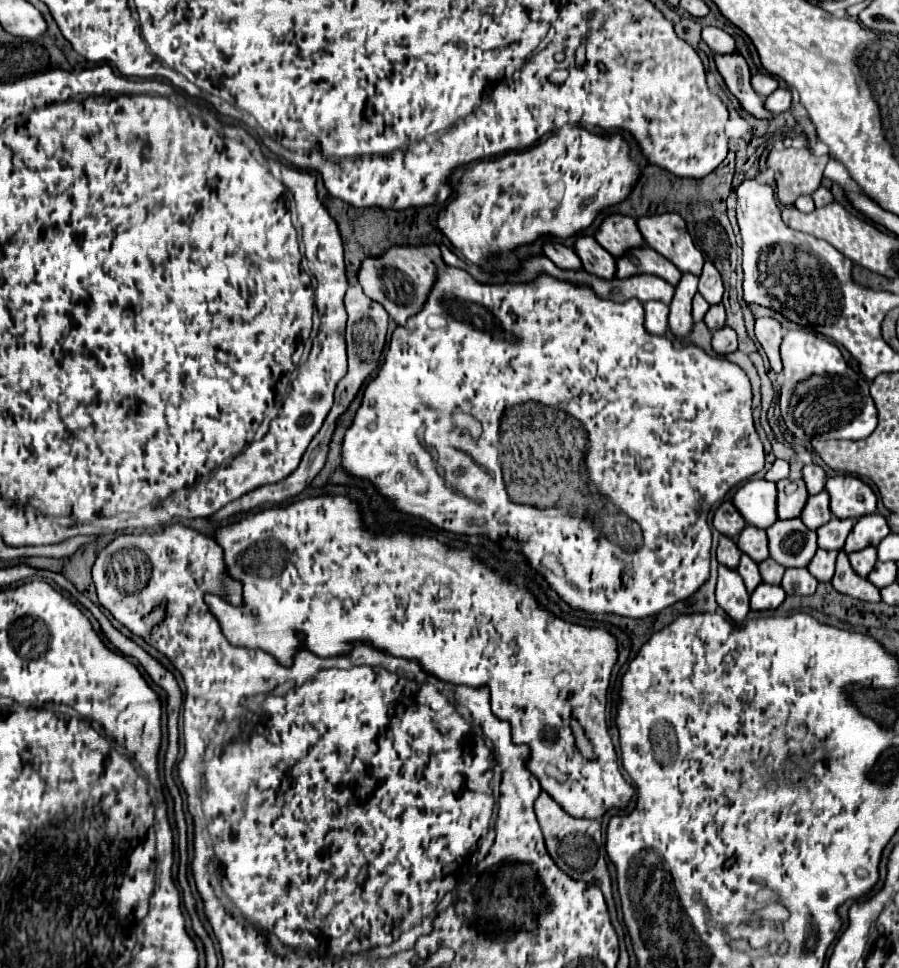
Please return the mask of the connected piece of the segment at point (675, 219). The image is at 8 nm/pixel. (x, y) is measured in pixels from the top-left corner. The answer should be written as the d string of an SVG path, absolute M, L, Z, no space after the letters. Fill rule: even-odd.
M666 212L654 216L638 218L638 228L650 248L656 248L664 258L668 258L680 272L690 272L700 276L700 266L704 264L702 252L694 246L686 222L680 214Z

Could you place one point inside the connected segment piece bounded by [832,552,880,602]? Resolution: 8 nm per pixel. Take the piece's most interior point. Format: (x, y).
(846, 581)

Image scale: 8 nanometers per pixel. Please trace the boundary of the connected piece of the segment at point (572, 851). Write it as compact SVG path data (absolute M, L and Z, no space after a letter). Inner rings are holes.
M542 792L538 796L534 810L536 810L536 816L538 816L538 824L542 828L542 834L544 834L546 850L548 850L550 858L556 862L556 866L560 866L560 870L564 874L570 874L572 880L580 880L580 882L600 886L604 900L606 900L606 906L612 912L612 922L618 922L614 900L612 900L612 880L610 880L610 872L608 872L608 858L606 858L604 840L602 840L602 832L600 832L600 820L570 816L546 792Z

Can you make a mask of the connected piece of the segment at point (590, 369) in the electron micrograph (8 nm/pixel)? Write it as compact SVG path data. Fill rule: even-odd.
M444 264L440 270L436 270L436 280L434 280L434 286L430 288L430 296L428 296L428 302L424 302L424 308L422 308L418 314L410 316L408 322L406 322L404 326L396 326L396 330L392 332L392 338L390 338L390 346L388 346L384 364L380 366L376 378L372 378L372 380L368 382L368 386L364 388L362 404L360 404L360 408L358 408L358 412L356 412L356 416L354 416L354 420L352 420L352 424L350 424L350 428L348 428L346 434L344 434L344 440L342 440L342 468L344 468L346 474L350 474L350 476L354 476L354 478L372 482L372 486L378 490L378 494L380 494L382 498L386 498L386 502L388 502L394 510L398 510L398 512L402 512L402 514L410 514L410 516L420 516L420 518L428 520L432 526L436 526L436 528L440 528L440 530L448 530L448 532L454 532L454 534L466 534L466 536L476 536L476 534L480 534L480 536L488 536L490 540L498 540L498 538L500 538L500 540L504 540L504 538L516 540L516 542L518 542L518 550L520 550L520 554L528 560L528 564L530 564L538 574L542 574L544 580L548 582L548 586L550 586L552 590L556 590L556 594L558 594L570 608L574 608L574 610L584 610L584 612L594 612L594 614L600 614L600 612L602 612L602 614L618 614L618 616L628 616L628 618L646 618L646 616L658 614L662 608L668 608L668 606L672 606L672 604L678 602L678 600L688 598L690 594L694 594L694 592L708 580L710 576L710 527L708 522L706 522L708 512L710 512L712 504L720 502L732 486L736 486L736 484L740 484L740 482L752 478L756 472L760 472L760 470L764 468L764 448L762 448L760 436L758 436L756 430L754 430L754 422L752 422L752 390L750 390L750 380L748 380L748 376L744 374L744 370L742 370L740 366L736 366L734 362L728 362L728 360L724 360L724 358L714 358L714 356L706 354L706 352L704 352L700 346L696 346L696 344L678 344L678 348L676 348L674 342L672 342L670 338L666 338L666 336L654 336L654 334L646 332L644 326L642 326L642 304L640 304L636 298L630 298L630 300L626 300L626 302L604 300L604 298L600 298L596 292L592 292L592 288L588 288L586 284L572 284L572 282L558 280L558 278L554 278L554 276L548 276L548 274L538 274L534 280L530 280L530 282L518 282L518 284L480 284L480 282L476 282L466 270L460 270L460 268L454 268L454 266ZM432 314L446 318L446 326L444 326L444 328L436 328L436 330L434 330L434 328L428 328L426 320L428 320L428 316L432 316ZM454 412L468 412L468 414L472 414L472 416L482 424L482 434L480 434L478 442L472 440L468 432L464 432L462 428L458 428L458 426L452 424L450 414L454 414ZM580 422L582 422L584 428L588 430L588 452L586 452L586 456L584 456L588 486L590 486L590 488L596 488L598 494L606 500L606 504L614 504L619 512L626 514L628 518L632 518L634 522L638 522L638 526L636 526L634 522L628 522L628 518L624 518L624 514L616 514L616 510L600 510L600 514L596 514L596 518L600 518L600 530L604 530L604 534L608 534L608 538L612 538L612 542L620 542L620 546L624 546L624 538L640 538L640 528L642 528L644 546L640 546L640 550L636 550L634 554L628 554L628 552L624 552L620 546L608 542L608 538L600 534L590 518L576 514L576 512L568 512L568 506L584 506L584 502L592 502L592 506L600 506L600 502L596 502L596 498L588 498L588 490L584 490L584 470L580 470L580 454L584 454L584 428L580 426ZM498 428L500 428L500 464L498 464L498 454L496 454L496 452L498 452L498 448L496 448L496 444L498 444ZM634 456L640 458L640 466L636 466ZM536 506L548 506L548 508L550 508L550 506L560 506L560 508L566 508L566 510L548 510L548 508L542 510L542 508L536 508Z

